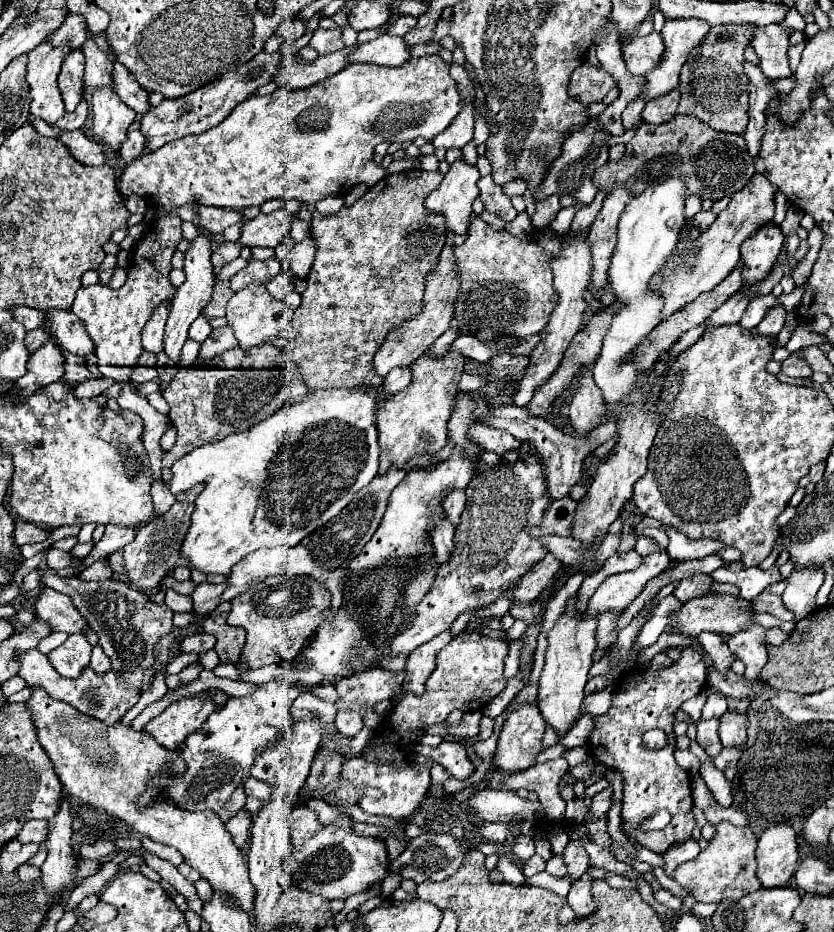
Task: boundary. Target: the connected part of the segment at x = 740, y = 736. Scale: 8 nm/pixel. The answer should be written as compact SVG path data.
M725 714L719 720L719 738L725 748L743 748L747 742L749 720L745 714Z

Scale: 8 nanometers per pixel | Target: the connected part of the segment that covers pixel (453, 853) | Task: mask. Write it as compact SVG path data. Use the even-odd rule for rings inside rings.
M421 834L417 838L411 838L405 852L397 860L391 862L391 872L397 872L403 878L413 880L417 884L421 884L425 880L447 880L449 876L453 876L459 870L463 856L465 856L465 850L453 836L449 836L449 834Z

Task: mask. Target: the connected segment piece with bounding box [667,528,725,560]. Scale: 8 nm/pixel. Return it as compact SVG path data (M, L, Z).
M667 528L667 536L669 536L669 546L667 546L667 554L671 558L705 558L711 554L717 554L719 550L723 550L725 546L717 540L711 538L703 538L703 540L689 540L687 536L679 534L673 528Z

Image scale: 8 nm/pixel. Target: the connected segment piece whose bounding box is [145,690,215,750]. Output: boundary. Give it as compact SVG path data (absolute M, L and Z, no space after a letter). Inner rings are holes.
M205 690L195 698L183 698L173 702L165 712L161 712L145 726L145 732L167 750L179 750L185 738L191 732L199 730L213 710L215 702Z

